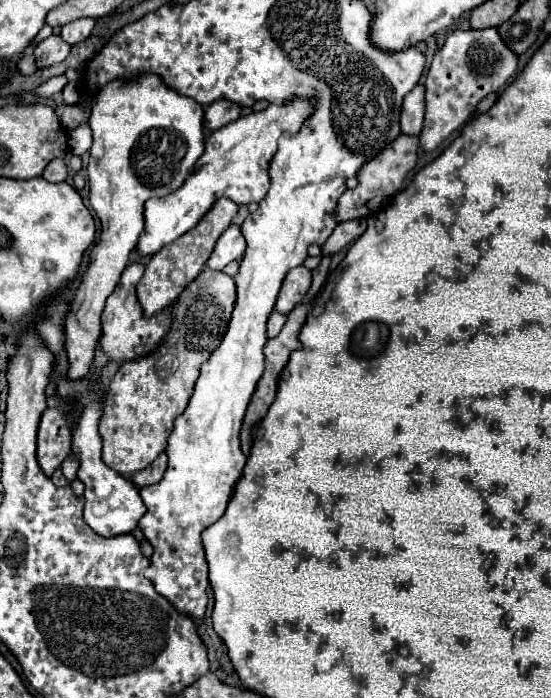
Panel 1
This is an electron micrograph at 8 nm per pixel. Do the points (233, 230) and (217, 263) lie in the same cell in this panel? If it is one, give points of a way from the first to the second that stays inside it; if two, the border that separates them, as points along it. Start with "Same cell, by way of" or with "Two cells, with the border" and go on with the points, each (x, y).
Same cell, by way of (220, 263)

